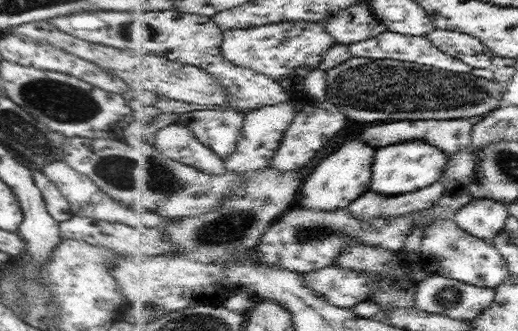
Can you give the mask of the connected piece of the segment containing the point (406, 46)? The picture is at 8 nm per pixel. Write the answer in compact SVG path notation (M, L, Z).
M386 31L380 36L349 46L355 56L375 59L394 59L406 62L417 62L443 68L459 73L470 73L474 70L465 59L440 50L429 35L416 36Z

